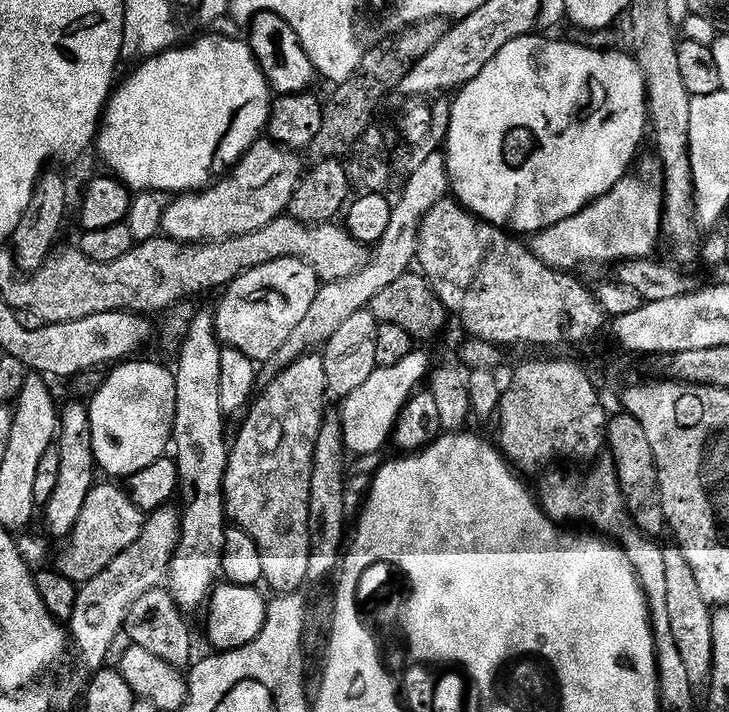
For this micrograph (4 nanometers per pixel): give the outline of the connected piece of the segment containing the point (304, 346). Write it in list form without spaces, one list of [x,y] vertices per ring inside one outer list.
[[[439,150],[430,154],[422,166],[419,166],[413,172],[407,173],[405,180],[408,181],[404,184],[404,193],[401,194],[400,201],[397,199],[392,205],[390,224],[386,226],[386,234],[382,234],[380,241],[371,249],[368,263],[363,268],[359,268],[354,274],[350,274],[350,278],[336,280],[333,284],[321,283],[318,294],[310,306],[310,311],[306,313],[306,318],[302,318],[302,322],[298,322],[298,327],[294,330],[294,334],[290,334],[290,338],[286,338],[286,342],[282,342],[282,350],[278,350],[278,354],[274,354],[271,360],[263,365],[262,376],[265,381],[273,380],[282,369],[289,368],[295,360],[305,355],[309,350],[316,350],[327,344],[330,338],[334,338],[334,333],[337,332],[338,326],[342,326],[342,322],[346,322],[346,318],[351,318],[353,314],[365,311],[371,305],[374,294],[379,294],[385,286],[390,286],[390,282],[394,282],[397,278],[402,278],[402,274],[406,274],[413,267],[422,222],[436,203],[445,199],[450,192],[448,162],[444,159],[443,151]]]

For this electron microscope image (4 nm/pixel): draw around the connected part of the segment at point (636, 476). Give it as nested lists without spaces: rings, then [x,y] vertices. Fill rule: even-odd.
[[[617,411],[608,422],[606,448],[610,459],[616,465],[616,477],[622,486],[622,494],[626,498],[626,506],[634,518],[634,522],[648,536],[660,538],[665,535],[664,511],[660,501],[660,487],[658,486],[658,470],[654,462],[654,450],[650,450],[650,441],[646,439],[645,432],[629,412]]]

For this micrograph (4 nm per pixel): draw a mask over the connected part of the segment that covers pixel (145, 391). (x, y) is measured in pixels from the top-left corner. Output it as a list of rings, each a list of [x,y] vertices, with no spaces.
[[[132,358],[120,362],[111,369],[109,376],[103,377],[102,383],[91,397],[87,405],[90,430],[93,431],[93,454],[97,469],[105,472],[105,477],[121,476],[127,478],[138,474],[138,470],[146,470],[150,462],[165,459],[172,443],[172,423],[176,409],[176,378],[171,367],[163,368],[160,364],[151,364],[148,360]]]

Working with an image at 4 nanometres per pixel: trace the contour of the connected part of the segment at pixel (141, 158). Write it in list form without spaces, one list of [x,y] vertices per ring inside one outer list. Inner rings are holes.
[[[269,12],[258,14],[252,19],[250,31],[252,31],[252,48],[248,44],[243,44],[240,40],[231,40],[228,36],[204,36],[197,44],[192,44],[189,48],[176,46],[169,51],[160,53],[158,56],[153,56],[151,60],[143,61],[137,67],[140,69],[124,85],[121,83],[113,91],[108,101],[108,106],[104,109],[102,123],[94,141],[94,148],[95,151],[100,151],[101,158],[108,163],[107,171],[114,174],[117,180],[121,180],[127,188],[136,194],[142,192],[183,194],[185,192],[199,192],[209,187],[213,183],[214,178],[223,177],[225,173],[231,170],[255,146],[256,141],[265,135],[268,126],[268,116],[271,114],[274,101],[274,93],[279,97],[307,92],[312,88],[312,79],[315,81],[318,76],[316,67],[310,62],[310,58],[306,58],[306,50],[302,50],[302,42],[298,42],[298,34],[294,34],[293,28],[290,27],[290,22],[278,18],[278,14],[270,14]]]

